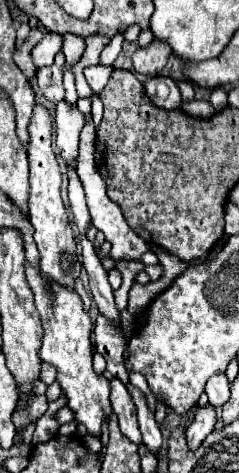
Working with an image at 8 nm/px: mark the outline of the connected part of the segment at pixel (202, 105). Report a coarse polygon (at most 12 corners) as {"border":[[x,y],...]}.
{"border":[[184,102],[184,112],[194,118],[210,118],[210,102]]}

